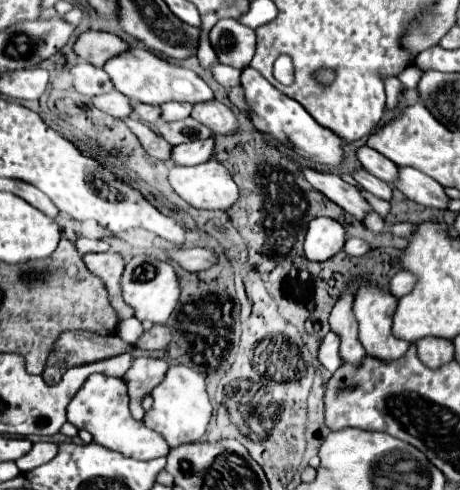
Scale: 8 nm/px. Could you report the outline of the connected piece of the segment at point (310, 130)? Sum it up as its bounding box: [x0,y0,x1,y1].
[240,67,344,165]

